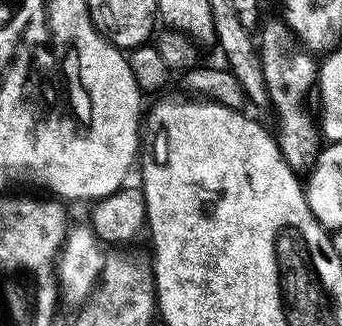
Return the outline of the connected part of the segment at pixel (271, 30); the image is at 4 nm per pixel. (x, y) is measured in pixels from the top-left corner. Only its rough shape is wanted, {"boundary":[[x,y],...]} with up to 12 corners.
{"boundary":[[278,19],[256,44],[276,140],[306,175],[324,148],[306,106],[319,62]]}

